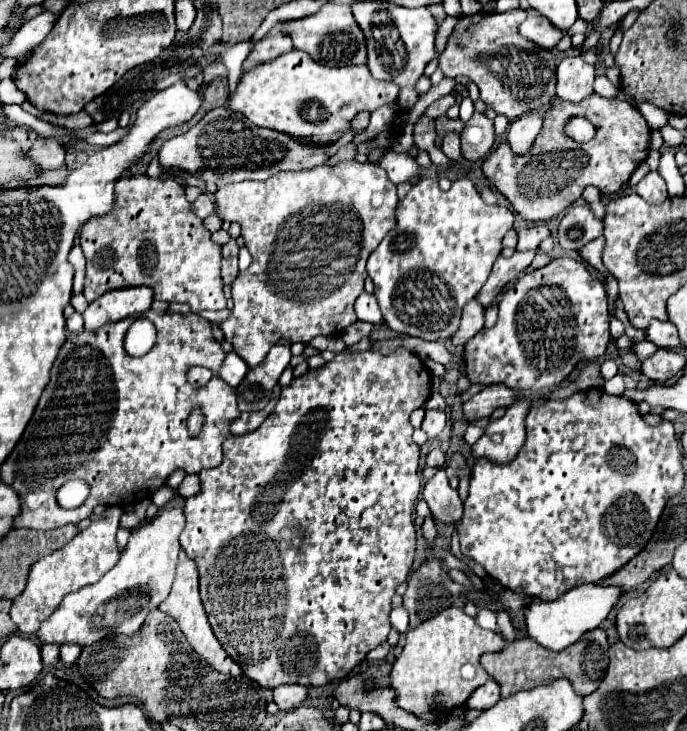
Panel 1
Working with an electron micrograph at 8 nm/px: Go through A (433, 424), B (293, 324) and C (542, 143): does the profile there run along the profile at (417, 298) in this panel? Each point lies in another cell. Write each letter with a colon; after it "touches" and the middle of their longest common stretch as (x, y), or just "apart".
A: apart
B: touches (382, 239)
C: touches (510, 207)

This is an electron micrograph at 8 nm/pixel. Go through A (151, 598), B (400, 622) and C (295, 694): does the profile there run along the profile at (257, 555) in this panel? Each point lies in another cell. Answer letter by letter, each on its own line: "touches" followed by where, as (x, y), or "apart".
A: touches (183, 527)
B: touches (390, 619)
C: touches (291, 684)

